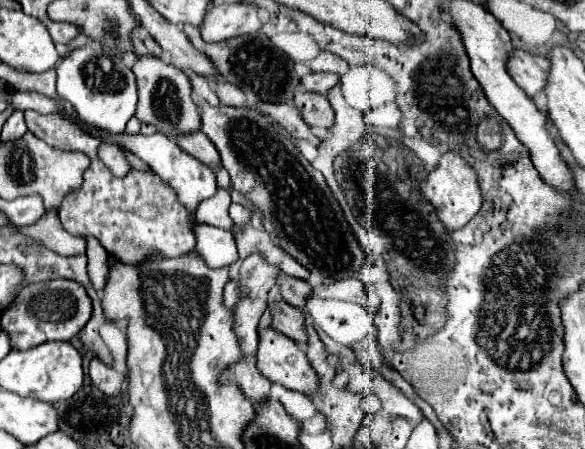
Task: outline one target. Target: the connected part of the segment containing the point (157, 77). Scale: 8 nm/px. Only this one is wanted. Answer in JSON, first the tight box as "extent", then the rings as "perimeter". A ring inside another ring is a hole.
{"extent":[132,56,200,136],"perimeter":[[[138,56],[132,66],[132,72],[138,78],[136,118],[140,122],[154,124],[168,136],[200,130],[200,112],[198,112],[198,106],[190,98],[192,86],[190,86],[188,76],[180,68],[166,64],[156,56]]]}

